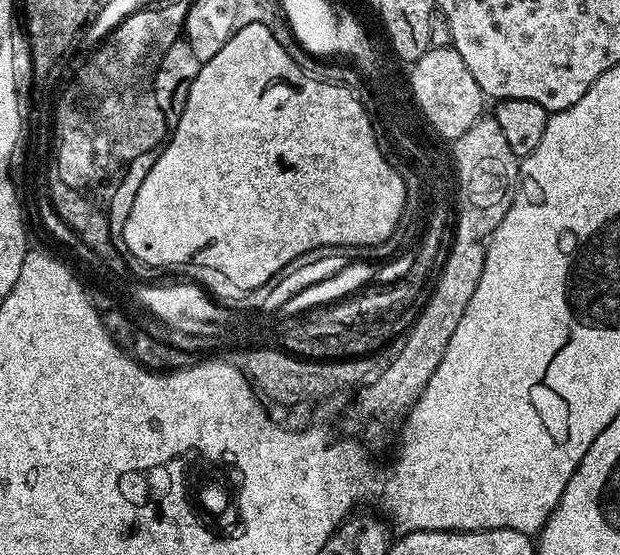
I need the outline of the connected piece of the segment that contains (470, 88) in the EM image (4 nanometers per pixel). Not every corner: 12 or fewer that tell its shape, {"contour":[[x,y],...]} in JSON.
{"contour":[[455,48],[428,49],[409,84],[426,124],[454,139],[485,95]]}

